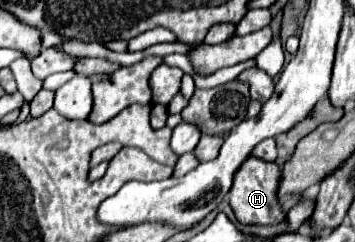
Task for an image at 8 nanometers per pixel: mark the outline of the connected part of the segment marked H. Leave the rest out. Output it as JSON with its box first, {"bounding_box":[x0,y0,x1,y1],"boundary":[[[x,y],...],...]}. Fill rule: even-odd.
{"bounding_box":[228,156,286,226],"boundary":[[[250,156],[234,176],[234,184],[228,192],[230,206],[236,214],[236,220],[246,226],[276,226],[280,224],[286,214],[282,204],[278,202],[278,186],[280,186],[280,168],[274,162],[256,160]]]}

